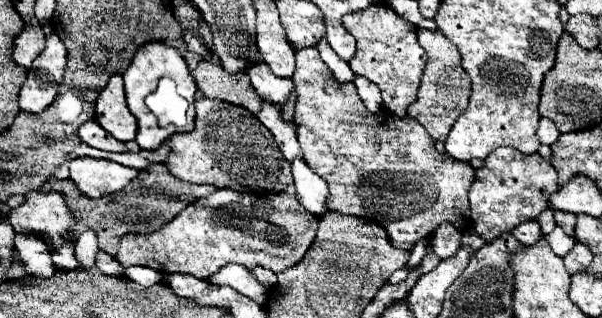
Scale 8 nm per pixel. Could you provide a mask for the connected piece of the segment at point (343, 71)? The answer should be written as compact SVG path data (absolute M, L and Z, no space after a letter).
M325 37L319 39L317 49L319 49L319 53L321 53L321 59L329 65L329 69L333 71L333 75L335 75L339 81L353 81L353 71L351 71L351 67L349 67L345 61L341 61L341 59L337 57L337 53L333 53L333 49L327 45Z

